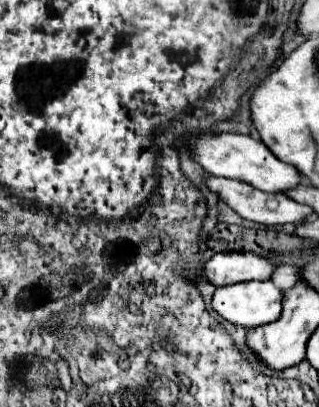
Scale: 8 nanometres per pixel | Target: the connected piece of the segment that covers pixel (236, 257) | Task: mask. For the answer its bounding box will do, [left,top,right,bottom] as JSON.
[204,252,276,286]

